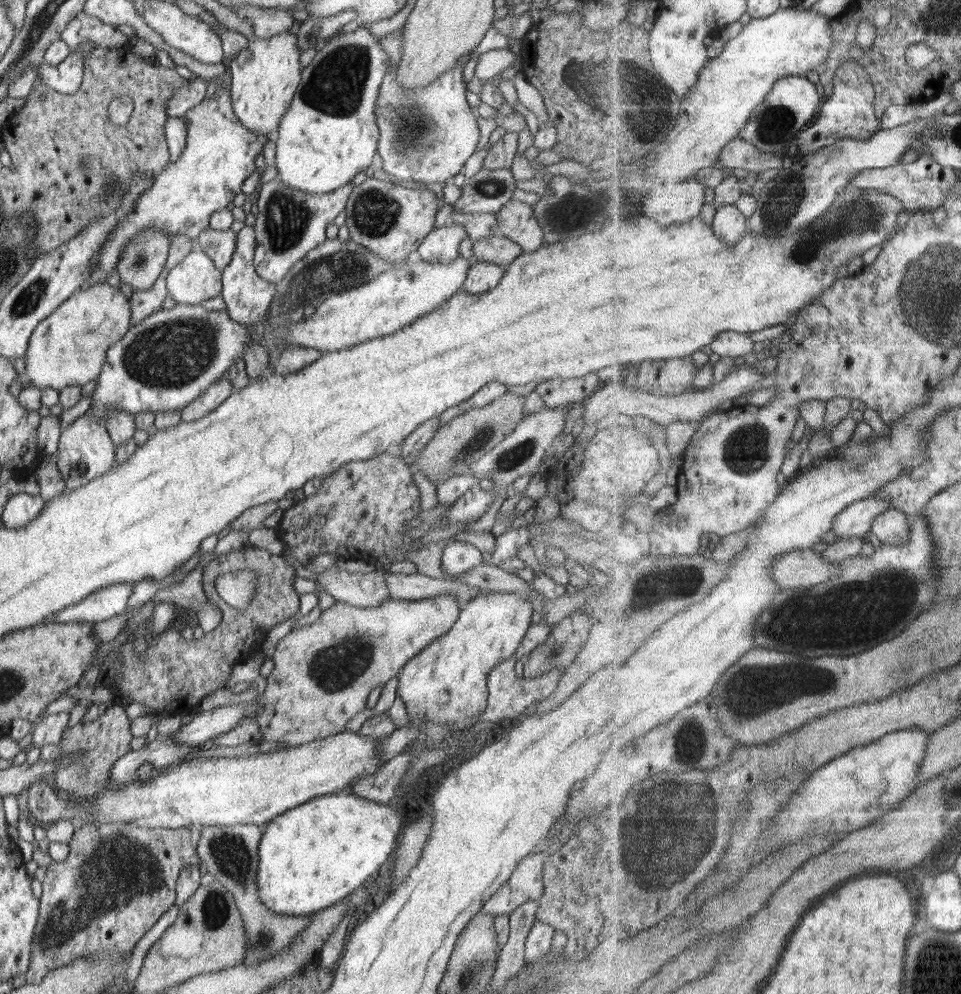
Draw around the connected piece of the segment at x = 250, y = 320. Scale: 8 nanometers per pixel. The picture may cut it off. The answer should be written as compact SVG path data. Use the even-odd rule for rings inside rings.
M246 224L236 238L236 249L234 249L232 261L222 273L221 295L226 303L227 314L231 320L242 324L258 325L260 322L273 318L271 306L277 290L274 285L260 279L260 276L256 274L253 266L256 248L255 229L250 224Z

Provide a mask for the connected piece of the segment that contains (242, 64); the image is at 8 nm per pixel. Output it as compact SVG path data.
M282 33L274 37L259 37L247 43L246 49L230 63L228 85L231 91L233 113L255 134L270 134L279 130L281 118L291 105L301 81L298 34Z

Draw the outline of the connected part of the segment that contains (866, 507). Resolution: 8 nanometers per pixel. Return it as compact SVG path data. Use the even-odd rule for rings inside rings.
M874 495L860 500L858 503L851 504L846 511L836 517L833 532L839 534L840 538L866 537L868 532L873 532L880 513L892 507L893 504L881 496Z

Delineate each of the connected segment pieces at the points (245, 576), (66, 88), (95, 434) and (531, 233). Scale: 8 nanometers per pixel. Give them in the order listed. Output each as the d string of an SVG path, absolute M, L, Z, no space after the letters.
M236 570L215 580L217 594L234 608L247 607L254 589L255 574L251 570Z
M77 51L71 53L58 65L50 66L41 63L37 76L41 84L59 93L72 94L81 87L83 79L83 57Z
M89 413L74 419L72 425L68 429L64 429L59 438L57 450L58 461L56 463L68 489L77 489L88 484L97 476L104 476L116 461L116 446L112 442L105 424Z
M510 199L495 215L500 223L499 234L518 244L524 253L544 246L543 230L529 204Z

